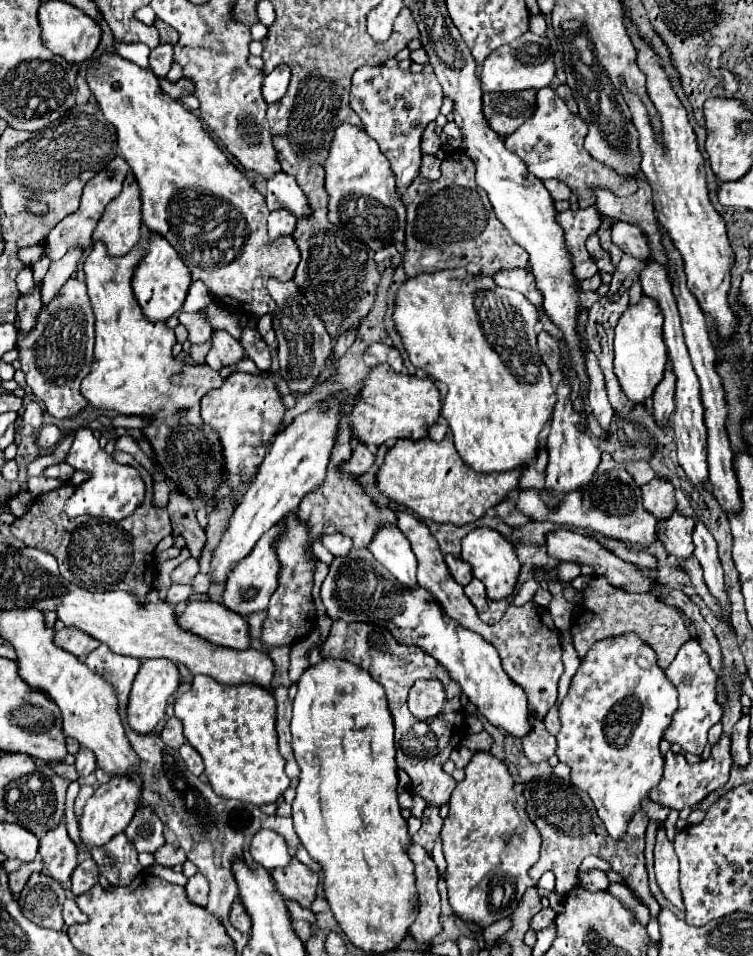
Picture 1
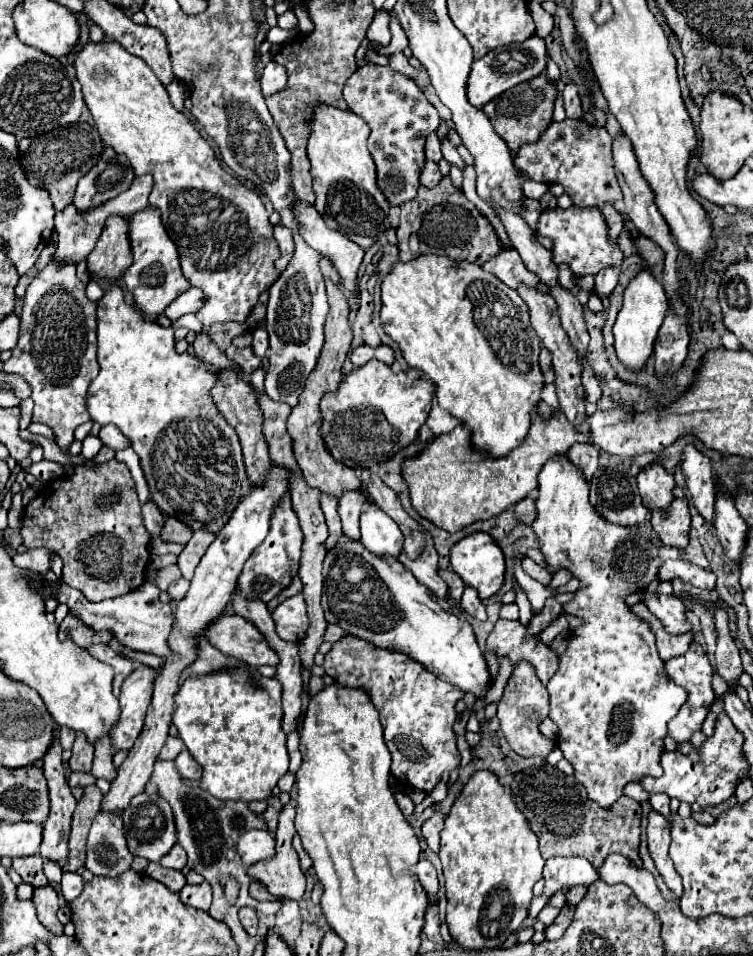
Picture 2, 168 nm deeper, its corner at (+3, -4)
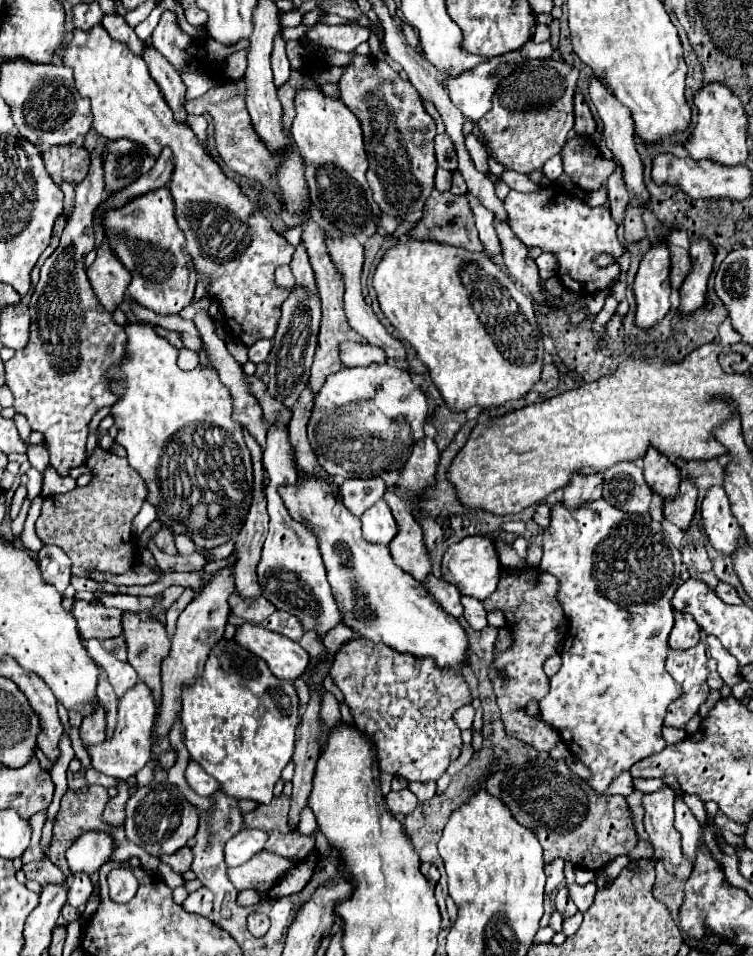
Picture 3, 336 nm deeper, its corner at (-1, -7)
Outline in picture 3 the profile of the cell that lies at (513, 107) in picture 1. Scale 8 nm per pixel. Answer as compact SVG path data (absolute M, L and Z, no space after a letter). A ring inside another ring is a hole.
M530 59L516 75L508 77L492 99L492 109L478 121L480 131L490 141L494 157L508 169L532 173L552 155L558 155L568 131L574 125L572 97L578 69L556 59Z

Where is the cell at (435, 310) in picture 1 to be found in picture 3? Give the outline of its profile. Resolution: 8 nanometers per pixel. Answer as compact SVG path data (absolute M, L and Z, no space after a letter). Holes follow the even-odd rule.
M404 241L396 247L392 247L380 265L376 267L374 273L374 289L378 293L378 303L386 319L396 327L396 331L402 335L402 339L408 343L408 347L416 353L416 357L428 367L428 373L438 387L442 399L446 405L454 411L466 411L466 407L484 407L484 409L498 409L504 403L512 399L524 399L528 391L532 391L534 383L540 381L540 371L542 371L542 355L544 355L544 343L542 343L542 331L536 321L536 311L532 301L528 301L528 295L524 295L514 281L502 271L500 265L496 265L486 253L468 253L466 249L456 249L450 245L440 245L440 243L428 243L428 241Z

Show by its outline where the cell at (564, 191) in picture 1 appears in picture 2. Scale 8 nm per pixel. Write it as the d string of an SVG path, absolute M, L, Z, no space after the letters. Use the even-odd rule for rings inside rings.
M526 178L526 180L522 180L522 190L526 192L526 198L534 198L534 200L538 200L544 192L548 192L548 186L546 186L546 184L532 182L530 178Z

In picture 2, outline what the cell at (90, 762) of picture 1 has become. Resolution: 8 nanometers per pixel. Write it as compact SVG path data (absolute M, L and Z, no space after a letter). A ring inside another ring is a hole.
M76 734L74 746L72 746L72 758L70 758L70 770L78 772L90 772L94 760L94 746L84 738L84 734Z

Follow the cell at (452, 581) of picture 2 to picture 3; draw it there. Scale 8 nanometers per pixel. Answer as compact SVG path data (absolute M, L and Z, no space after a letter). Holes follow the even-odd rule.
M428 575L428 581L424 581L426 589L430 589L430 593L436 597L436 601L440 601L442 609L450 615L454 615L456 619L462 617L464 609L460 603L460 591L456 585L444 581L444 579L436 579L434 575Z

